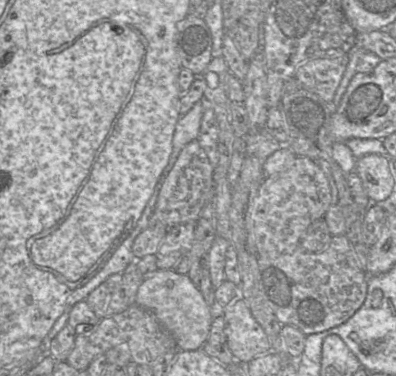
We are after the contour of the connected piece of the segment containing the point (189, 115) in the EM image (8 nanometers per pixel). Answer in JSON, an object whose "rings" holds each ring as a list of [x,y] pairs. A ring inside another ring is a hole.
{"rings":[[[198,102],[194,107],[179,118],[173,136],[173,151],[169,163],[164,170],[162,176],[166,176],[174,165],[179,153],[185,145],[191,141],[198,141],[201,120],[203,116],[204,106],[202,102]]]}

